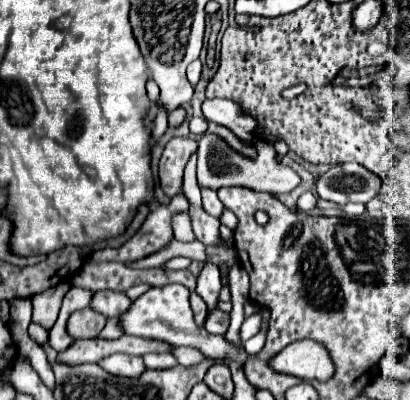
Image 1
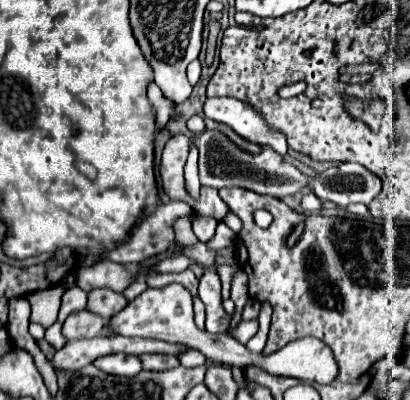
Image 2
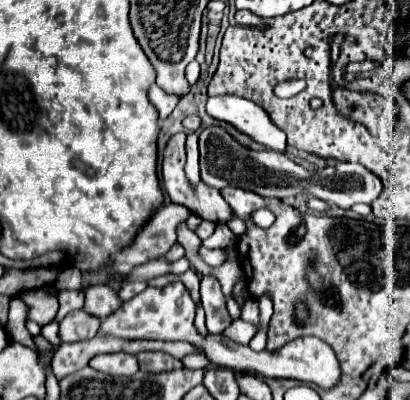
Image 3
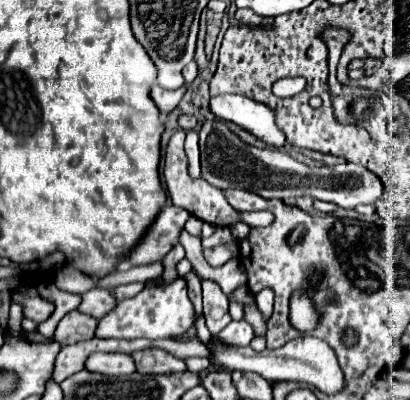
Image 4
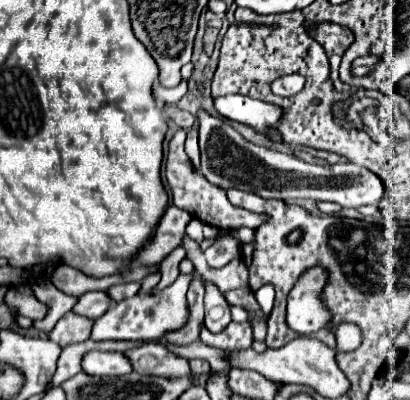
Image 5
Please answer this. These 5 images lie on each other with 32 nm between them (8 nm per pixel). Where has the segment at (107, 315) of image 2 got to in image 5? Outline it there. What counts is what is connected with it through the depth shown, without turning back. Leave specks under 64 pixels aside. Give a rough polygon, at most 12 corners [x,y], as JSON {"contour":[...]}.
{"contour":[[102,290],[86,292],[74,310],[92,320],[100,318],[112,306]]}

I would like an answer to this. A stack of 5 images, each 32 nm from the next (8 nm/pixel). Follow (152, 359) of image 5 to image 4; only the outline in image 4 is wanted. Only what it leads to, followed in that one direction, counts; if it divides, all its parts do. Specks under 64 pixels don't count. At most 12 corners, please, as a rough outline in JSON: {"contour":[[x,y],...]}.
{"contour":[[156,348],[136,352],[144,374],[186,370],[184,360]]}

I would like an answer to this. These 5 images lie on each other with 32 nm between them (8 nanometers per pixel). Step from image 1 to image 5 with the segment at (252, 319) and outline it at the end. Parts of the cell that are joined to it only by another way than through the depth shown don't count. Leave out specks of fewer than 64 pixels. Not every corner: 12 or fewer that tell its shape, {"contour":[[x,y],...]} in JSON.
{"contour":[[232,322],[220,334],[204,325],[200,340],[214,348],[248,348],[252,326]]}

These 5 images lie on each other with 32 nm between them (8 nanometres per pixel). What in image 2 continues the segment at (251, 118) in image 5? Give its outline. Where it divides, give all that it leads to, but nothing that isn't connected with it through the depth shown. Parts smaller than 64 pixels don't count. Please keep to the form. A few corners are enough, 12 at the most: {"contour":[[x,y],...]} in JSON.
{"contour":[[232,97],[208,98],[208,118],[286,156],[284,134]]}

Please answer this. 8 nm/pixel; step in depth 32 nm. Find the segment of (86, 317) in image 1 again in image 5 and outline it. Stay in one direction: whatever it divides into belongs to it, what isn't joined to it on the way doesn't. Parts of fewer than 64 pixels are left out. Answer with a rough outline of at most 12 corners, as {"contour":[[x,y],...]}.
{"contour":[[64,314],[48,334],[64,348],[88,340],[94,320]]}

